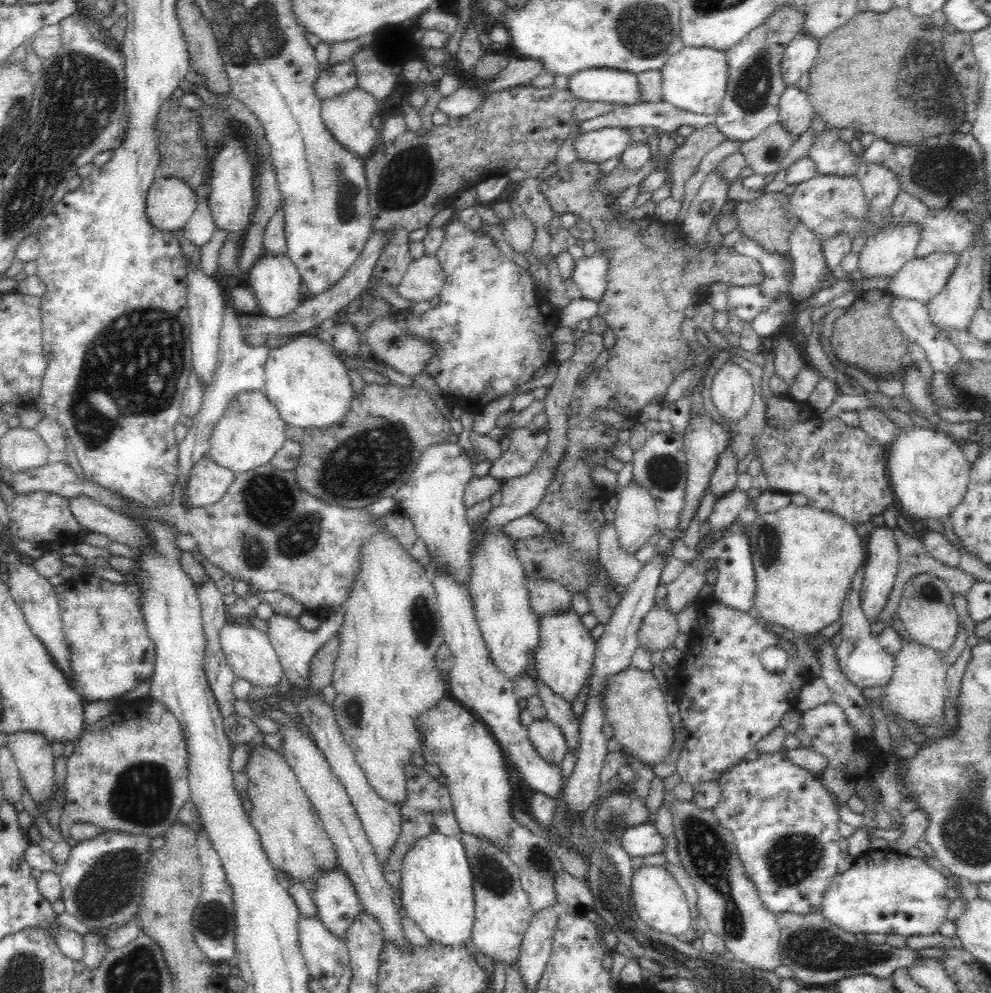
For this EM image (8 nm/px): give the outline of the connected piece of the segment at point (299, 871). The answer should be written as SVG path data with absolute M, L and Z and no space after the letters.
M254 744L243 770L248 775L248 798L254 805L249 813L250 822L258 831L260 843L272 866L289 878L307 884L314 882L318 872L330 872L339 866L335 844L282 753L267 744Z

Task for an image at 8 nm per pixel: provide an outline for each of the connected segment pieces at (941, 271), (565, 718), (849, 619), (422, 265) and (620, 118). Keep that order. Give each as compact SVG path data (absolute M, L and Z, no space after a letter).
M932 253L914 257L891 277L887 290L898 298L927 303L947 284L957 263L956 253Z
M536 677L535 683L537 695L544 701L547 718L562 729L568 748L573 750L576 756L579 749L579 720L573 715L571 705L566 699L558 697L558 693L554 693L542 679Z
M864 565L853 577L844 607L839 618L841 624L841 642L835 650L840 671L850 680L853 685L861 689L869 686L886 686L894 674L894 658L883 650L877 637L870 633L870 623L861 608L861 591L863 588Z
M423 255L414 259L397 286L397 292L410 302L428 300L440 294L446 280L446 273L435 255Z
M662 99L656 102L640 102L631 106L618 105L608 114L596 116L579 125L580 133L609 127L626 129L654 127L662 133L672 133L681 126L702 129L713 123L715 123L713 116L681 110Z

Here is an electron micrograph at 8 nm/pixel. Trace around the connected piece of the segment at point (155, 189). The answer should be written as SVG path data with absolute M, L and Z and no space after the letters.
M156 174L146 198L146 214L152 226L164 232L182 228L197 205L196 190L176 176Z

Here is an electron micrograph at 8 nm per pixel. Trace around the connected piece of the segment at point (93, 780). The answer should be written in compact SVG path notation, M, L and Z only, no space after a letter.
M146 698L136 710L138 718L110 714L89 724L75 743L67 759L65 803L59 820L60 833L71 840L69 828L78 822L90 822L104 831L122 831L156 837L178 822L179 810L190 801L188 751L178 719L160 702Z

